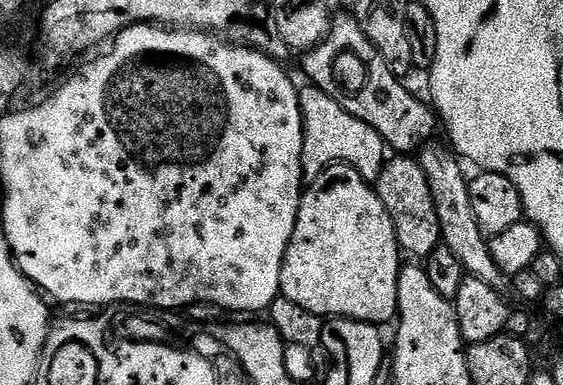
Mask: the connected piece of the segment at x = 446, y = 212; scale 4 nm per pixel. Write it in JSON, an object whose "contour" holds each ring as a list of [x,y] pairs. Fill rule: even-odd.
{"contour":[[[434,146],[423,147],[417,153],[416,159],[428,178],[428,190],[432,192],[432,202],[436,204],[436,218],[440,218],[442,244],[448,250],[452,250],[452,254],[456,254],[467,277],[488,282],[488,286],[499,290],[505,289],[508,278],[502,273],[500,266],[496,266],[490,253],[488,237],[480,230],[476,222],[476,214],[472,214],[470,186],[467,177],[462,177],[463,165],[456,159],[453,151],[445,152],[442,148],[430,147]]]}

